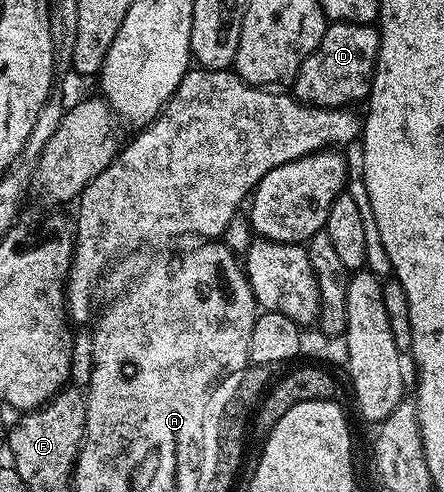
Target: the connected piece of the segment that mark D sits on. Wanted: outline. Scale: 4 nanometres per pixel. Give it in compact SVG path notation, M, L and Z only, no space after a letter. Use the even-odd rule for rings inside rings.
M330 22L320 44L304 60L292 83L292 93L308 106L350 108L370 97L370 82L378 59L378 27L365 22Z

